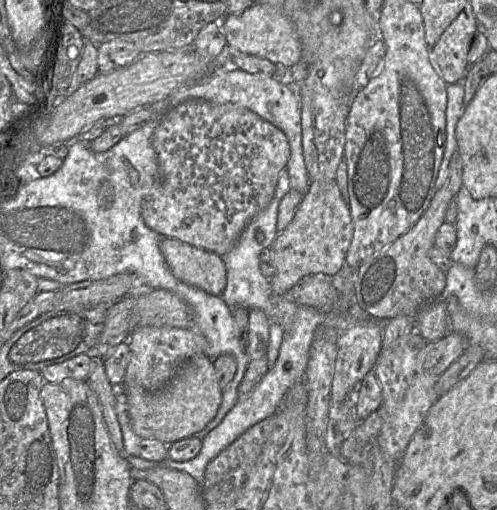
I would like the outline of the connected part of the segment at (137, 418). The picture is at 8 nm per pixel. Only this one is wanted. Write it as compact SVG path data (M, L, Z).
M196 354L180 366L170 383L158 392L144 392L125 387L127 407L134 433L141 439L156 439L166 445L189 438L215 417L222 400L213 361L205 354Z

